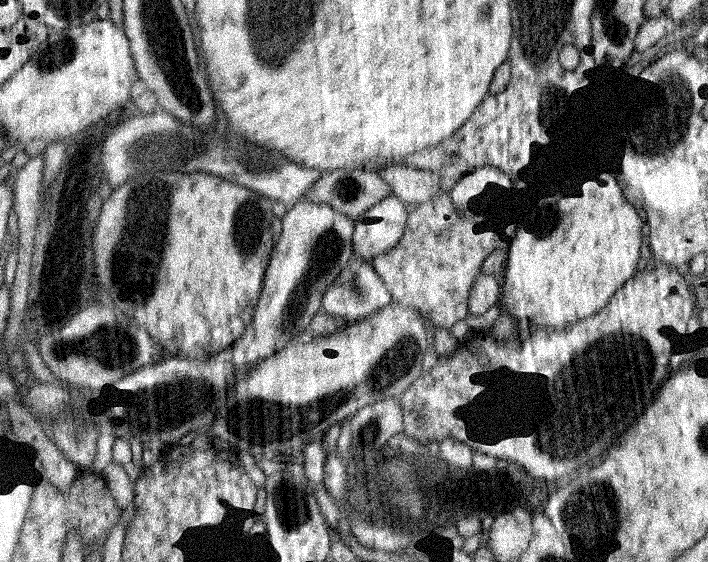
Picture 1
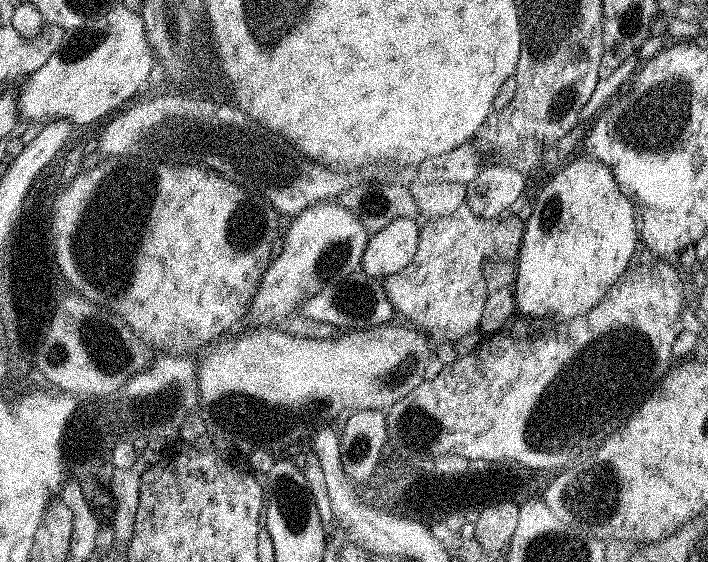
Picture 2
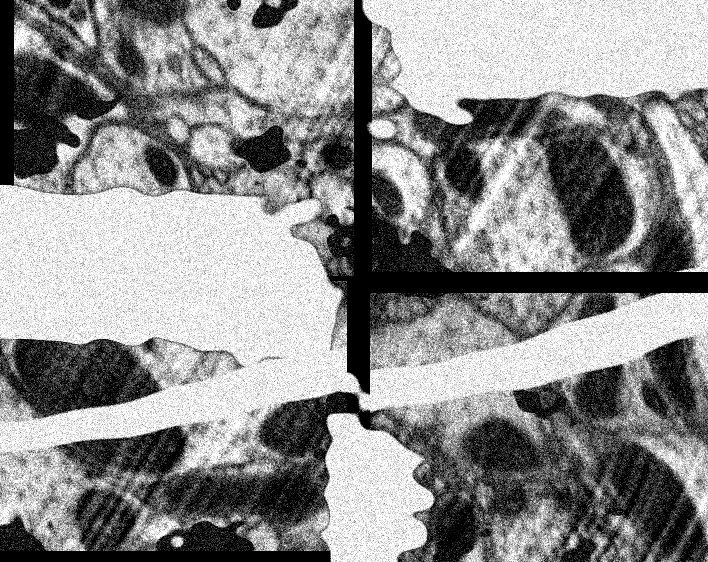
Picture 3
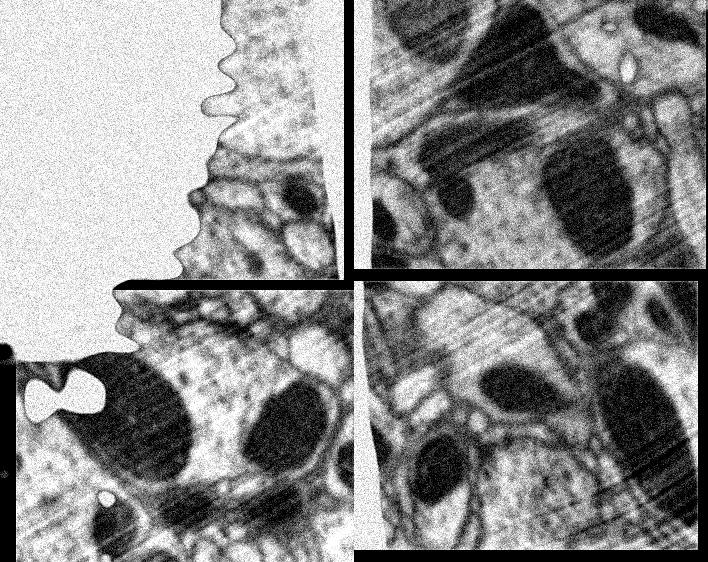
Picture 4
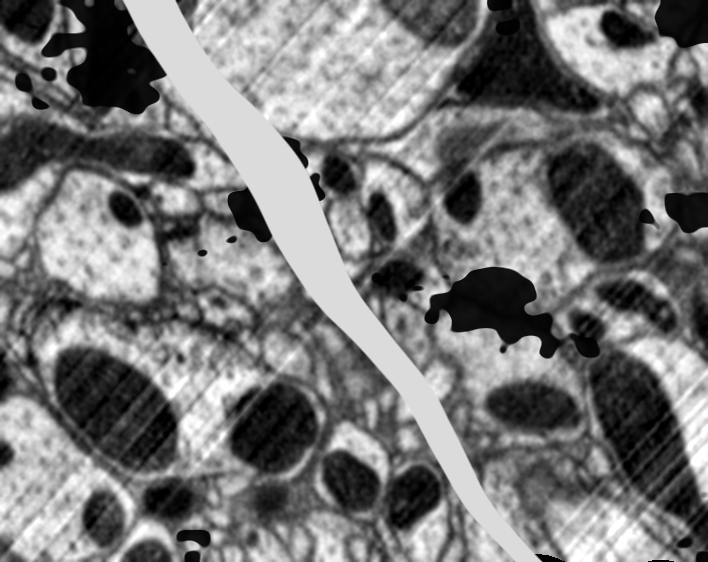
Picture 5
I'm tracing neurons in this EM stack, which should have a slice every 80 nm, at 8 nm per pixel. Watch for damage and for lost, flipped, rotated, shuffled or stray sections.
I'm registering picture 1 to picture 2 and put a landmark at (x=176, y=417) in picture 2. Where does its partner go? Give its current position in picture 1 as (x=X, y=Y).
(x=180, y=418)

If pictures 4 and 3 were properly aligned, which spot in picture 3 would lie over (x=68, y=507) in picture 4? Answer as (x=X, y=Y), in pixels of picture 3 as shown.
(x=47, y=503)

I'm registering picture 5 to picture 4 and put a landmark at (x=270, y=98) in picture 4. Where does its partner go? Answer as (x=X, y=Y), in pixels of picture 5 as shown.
(x=323, y=86)

